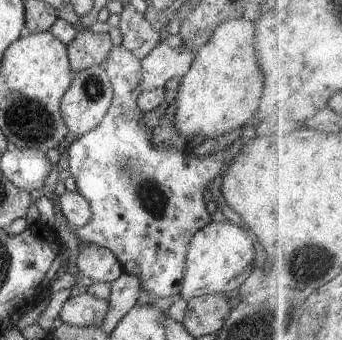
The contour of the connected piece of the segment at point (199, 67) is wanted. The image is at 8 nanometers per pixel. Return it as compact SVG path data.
M247 18L231 19L215 27L209 42L198 47L190 69L184 74L178 84L178 94L175 99L176 112L174 127L181 136L188 138L201 134L205 138L215 138L227 134L237 128L258 124L258 115L263 111L261 98L265 95L265 82L262 68L256 59L256 23Z

